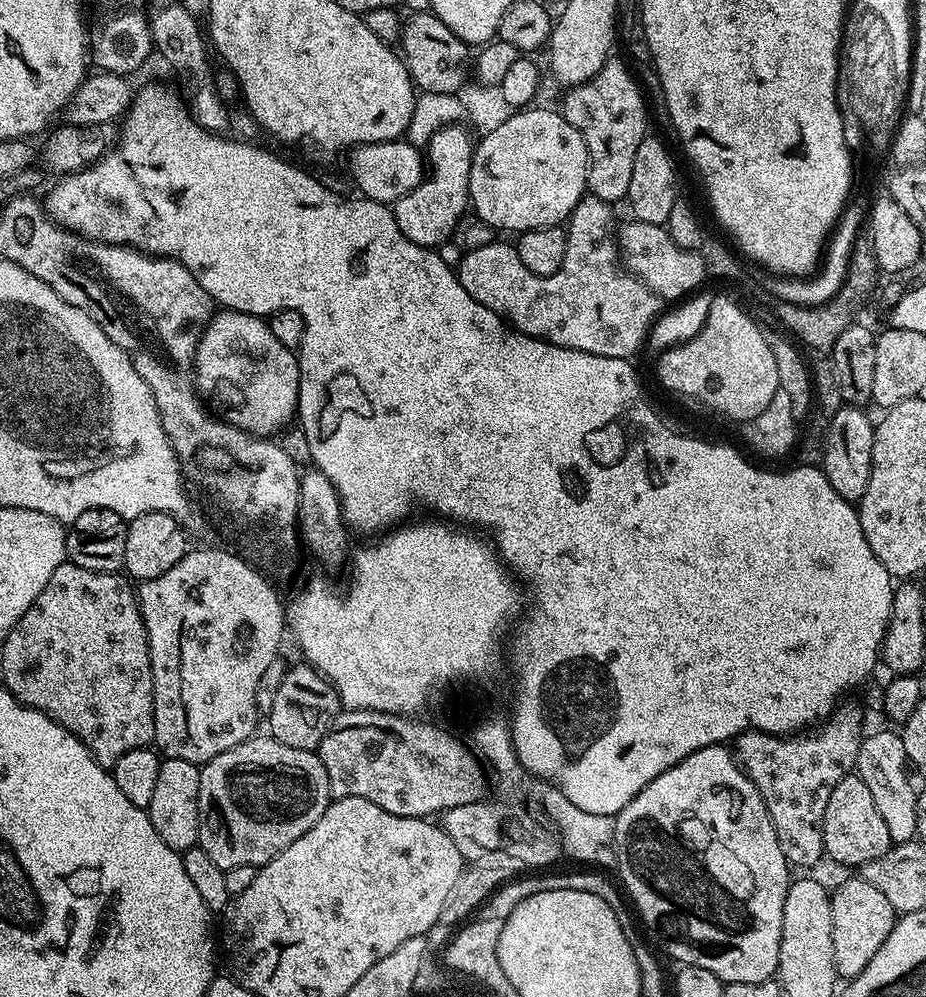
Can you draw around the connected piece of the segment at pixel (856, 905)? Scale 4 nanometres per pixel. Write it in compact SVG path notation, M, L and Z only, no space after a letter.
M853 878L840 884L831 893L832 917L834 918L834 966L837 977L845 981L853 980L866 966L870 966L870 958L878 954L882 942L886 942L886 934L896 925L898 914L890 901L870 882Z

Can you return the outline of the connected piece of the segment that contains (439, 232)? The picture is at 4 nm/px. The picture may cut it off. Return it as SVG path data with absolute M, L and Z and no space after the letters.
M457 123L438 130L430 138L426 147L426 179L395 204L398 230L402 230L410 242L435 249L451 237L456 223L469 211L468 187L474 140L468 137L467 131L467 127Z

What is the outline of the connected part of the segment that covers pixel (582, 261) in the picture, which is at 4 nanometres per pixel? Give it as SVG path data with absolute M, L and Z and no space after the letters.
M591 194L578 202L566 221L566 258L562 258L559 270L549 276L530 274L530 270L522 266L522 258L518 258L515 243L503 244L500 238L493 239L490 246L463 253L458 275L466 294L470 294L474 302L482 302L486 310L494 310L494 314L511 324L517 332L525 332L547 344L606 358L632 358L640 347L645 347L648 333L652 331L657 316L661 315L662 301L637 276L622 267L618 240L614 235L618 220L612 217L612 211L613 205Z

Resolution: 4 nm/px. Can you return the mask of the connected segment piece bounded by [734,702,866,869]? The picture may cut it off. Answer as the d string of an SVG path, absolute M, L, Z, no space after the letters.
M841 703L810 734L771 736L769 732L743 732L734 741L736 763L752 779L758 794L762 794L762 802L766 802L770 822L774 822L778 834L778 846L782 846L782 854L793 869L812 868L825 859L820 827L826 801L834 786L849 776L858 762L860 742L866 732L864 716L847 703Z

